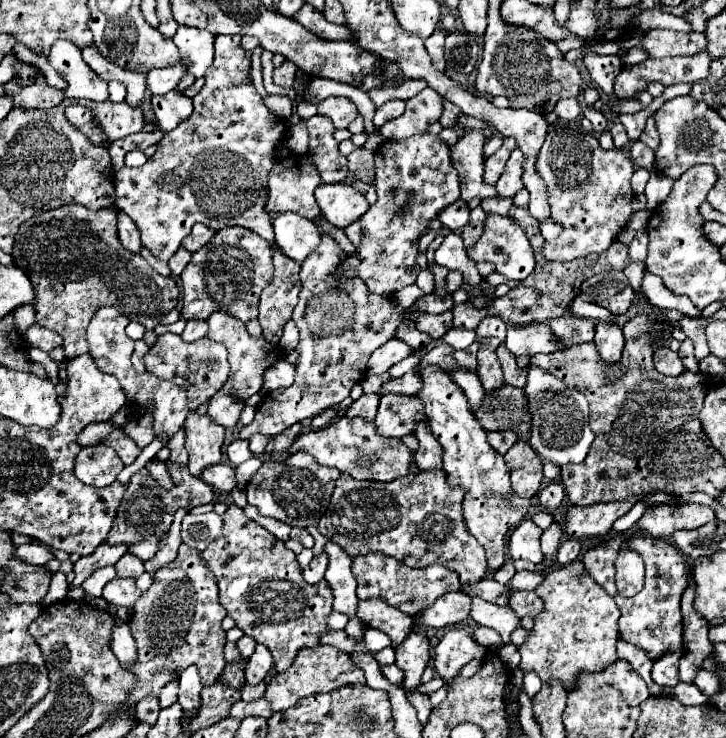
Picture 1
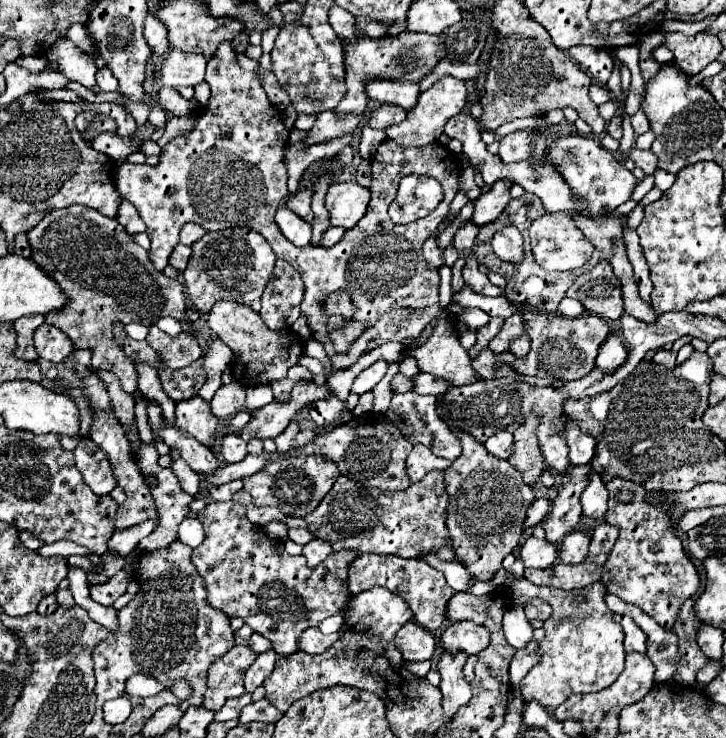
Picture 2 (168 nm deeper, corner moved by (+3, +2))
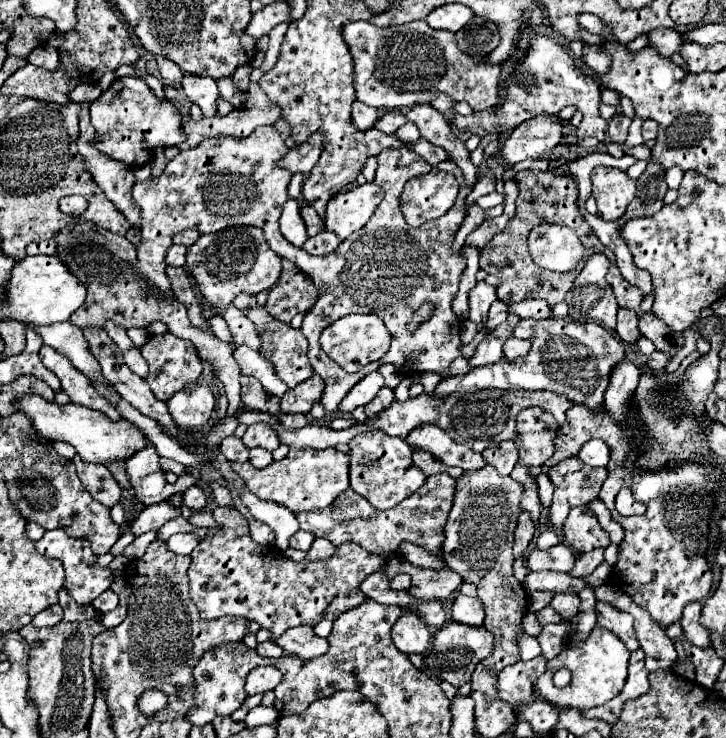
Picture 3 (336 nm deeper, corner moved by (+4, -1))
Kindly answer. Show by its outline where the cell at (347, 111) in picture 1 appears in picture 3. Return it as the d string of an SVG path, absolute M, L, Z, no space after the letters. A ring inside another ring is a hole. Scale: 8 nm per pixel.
M425 20L389 28L377 28L371 22L353 22L343 28L343 38L355 60L355 90L357 100L363 104L375 108L413 108L417 104L431 104L441 92L449 94L455 102L467 102L473 110L489 110L499 104L501 64L489 64L481 54L461 52L453 32L429 28Z

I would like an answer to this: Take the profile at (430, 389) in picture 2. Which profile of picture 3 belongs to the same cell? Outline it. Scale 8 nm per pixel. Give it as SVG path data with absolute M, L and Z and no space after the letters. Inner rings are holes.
M559 318L541 320L541 322L539 320L519 320L519 324L513 330L513 336L523 338L523 340L531 340L531 352L529 352L529 356L525 356L525 360L509 362L509 360L501 358L495 364L473 368L465 376L453 376L453 378L441 380L441 384L435 390L435 396L449 396L449 394L455 394L455 392L469 394L469 392L479 392L479 390L487 390L487 388L551 390L551 392L557 392L561 396L569 398L573 404L587 406L591 412L595 412L603 404L603 394L609 386L611 370L625 358L625 346L609 330L605 330L605 328L601 328L599 324L593 324L593 322L587 322L587 324L567 322L567 324L563 324L563 320L559 320Z

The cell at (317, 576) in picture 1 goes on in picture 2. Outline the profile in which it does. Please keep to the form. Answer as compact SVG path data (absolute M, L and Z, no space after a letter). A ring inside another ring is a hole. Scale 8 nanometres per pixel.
M312 539L310 543L304 545L304 551L302 551L302 555L306 557L308 567L316 567L316 565L322 563L330 553L332 553L332 547L330 547L330 543L324 541L324 539Z

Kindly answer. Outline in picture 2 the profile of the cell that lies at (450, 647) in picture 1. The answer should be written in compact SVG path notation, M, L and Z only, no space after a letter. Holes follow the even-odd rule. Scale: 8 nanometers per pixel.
M442 651L442 657L438 661L438 673L442 677L440 691L442 691L442 707L444 707L444 721L454 717L456 709L466 705L470 701L470 683L462 675L462 667L468 659L468 653L464 651Z

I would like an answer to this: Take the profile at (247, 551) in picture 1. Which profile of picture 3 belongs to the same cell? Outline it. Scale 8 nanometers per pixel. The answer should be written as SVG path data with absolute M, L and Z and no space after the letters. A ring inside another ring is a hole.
M219 506L213 510L213 516L221 528L211 528L209 536L201 544L197 544L197 548L191 554L193 562L189 568L189 596L203 618L211 620L221 616L243 616L259 622L263 628L269 628L273 632L273 638L281 636L285 630L293 626L315 626L325 618L335 620L339 614L361 606L365 602L365 594L359 588L361 580L365 580L365 576L373 572L379 572L387 562L383 556L371 554L353 542L339 546L335 554L325 560L293 562L277 546L261 546L253 542L249 536L247 520L239 510Z

